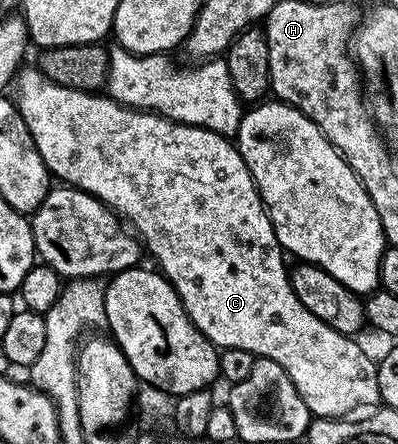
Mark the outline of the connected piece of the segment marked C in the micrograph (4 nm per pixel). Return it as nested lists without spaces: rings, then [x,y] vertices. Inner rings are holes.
[[[26,65],[19,70],[16,76],[16,88],[18,87],[18,99],[16,98],[16,106],[18,108],[19,113],[24,117],[24,125],[28,125],[28,133],[32,133],[32,141],[36,145],[36,149],[40,153],[40,157],[44,161],[44,165],[46,166],[46,170],[50,172],[51,176],[55,180],[61,181],[63,184],[77,187],[80,191],[87,191],[90,195],[95,195],[99,201],[104,204],[104,206],[111,208],[115,215],[121,217],[129,226],[132,228],[133,234],[140,237],[141,242],[144,244],[145,250],[148,252],[148,255],[151,255],[152,258],[155,259],[157,270],[161,271],[163,275],[165,275],[166,279],[172,286],[176,289],[176,293],[180,297],[180,301],[184,305],[184,309],[188,313],[188,317],[193,323],[196,325],[196,329],[200,329],[200,333],[204,333],[206,335],[206,340],[209,343],[213,343],[215,347],[219,349],[225,349],[231,347],[232,349],[244,349],[245,351],[250,351],[254,356],[261,357],[263,359],[271,359],[272,361],[276,361],[281,365],[285,371],[288,373],[288,377],[292,381],[292,385],[296,385],[296,389],[300,393],[300,397],[304,401],[304,405],[308,405],[308,409],[310,410],[311,416],[317,417],[319,419],[332,419],[335,421],[341,420],[341,415],[346,415],[349,411],[354,411],[357,407],[370,407],[366,409],[374,409],[382,403],[382,394],[380,393],[380,385],[378,384],[378,363],[375,360],[370,360],[370,355],[368,352],[365,351],[364,348],[361,347],[360,344],[357,342],[359,341],[357,338],[351,337],[349,335],[345,335],[344,333],[340,333],[336,329],[332,329],[328,326],[324,321],[320,321],[320,317],[316,317],[312,313],[308,313],[308,309],[301,303],[300,300],[296,297],[296,293],[292,289],[292,285],[290,284],[290,271],[288,270],[288,266],[286,267],[286,263],[282,258],[284,258],[284,252],[282,246],[278,244],[278,238],[276,237],[276,233],[274,232],[274,226],[270,223],[270,215],[266,211],[266,206],[263,205],[262,199],[258,196],[258,187],[254,184],[254,178],[250,175],[250,170],[248,169],[248,165],[242,160],[242,155],[238,151],[237,146],[227,136],[218,135],[215,131],[208,130],[207,127],[193,127],[192,125],[188,125],[187,123],[173,123],[171,119],[166,119],[162,115],[156,115],[153,111],[143,111],[141,109],[135,109],[132,107],[126,107],[122,103],[117,103],[115,99],[111,99],[107,97],[105,94],[102,93],[91,93],[89,91],[77,91],[76,89],[64,89],[60,85],[56,85],[52,81],[48,81],[48,77],[44,77],[44,73],[39,71],[37,66],[34,65]]]

